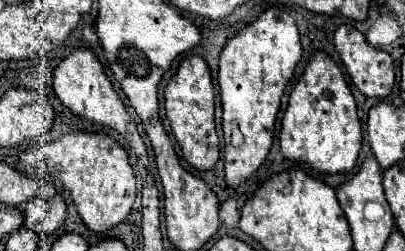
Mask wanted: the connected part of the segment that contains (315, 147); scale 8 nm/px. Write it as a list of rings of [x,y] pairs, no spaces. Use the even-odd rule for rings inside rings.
[[[322,50],[312,52],[302,76],[290,92],[288,108],[282,118],[282,154],[318,172],[350,172],[362,146],[362,128],[356,114],[354,96],[338,64]]]

